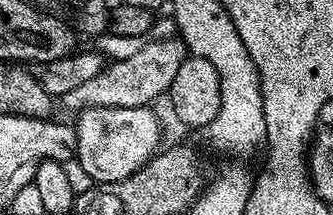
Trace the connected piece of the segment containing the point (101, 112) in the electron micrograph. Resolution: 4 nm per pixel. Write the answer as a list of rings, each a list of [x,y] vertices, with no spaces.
[[[85,107],[77,112],[80,165],[95,183],[115,183],[132,177],[159,150],[158,119],[150,107]]]

